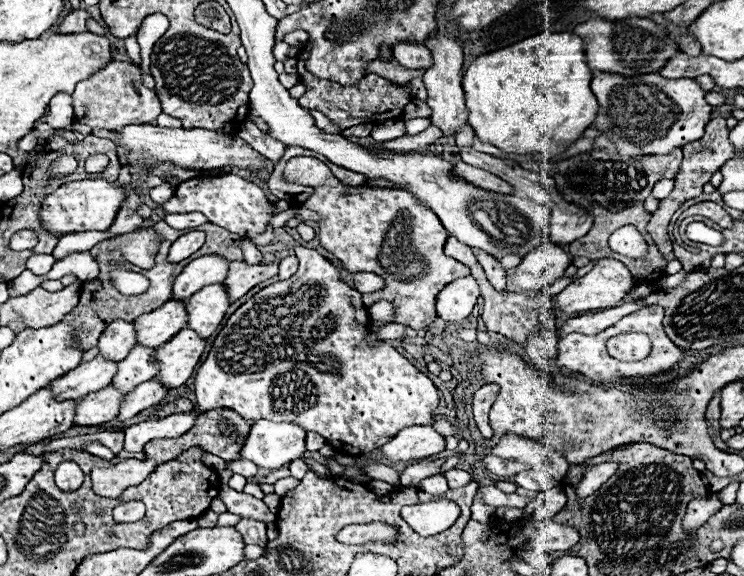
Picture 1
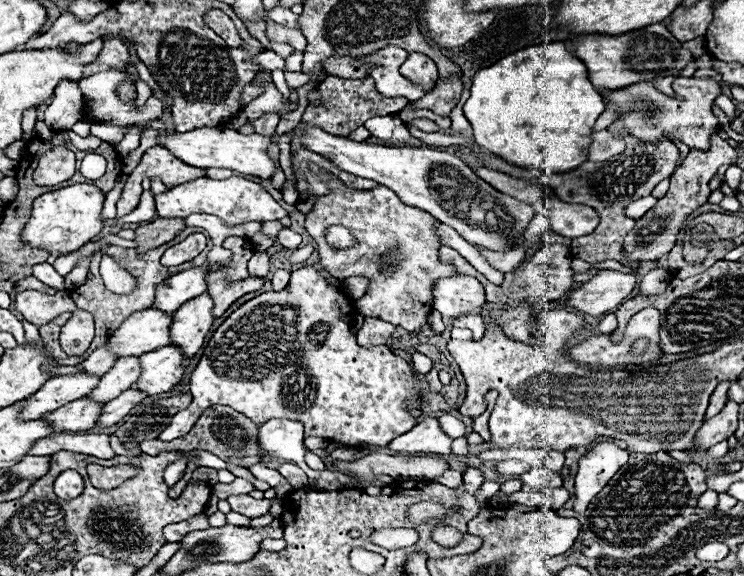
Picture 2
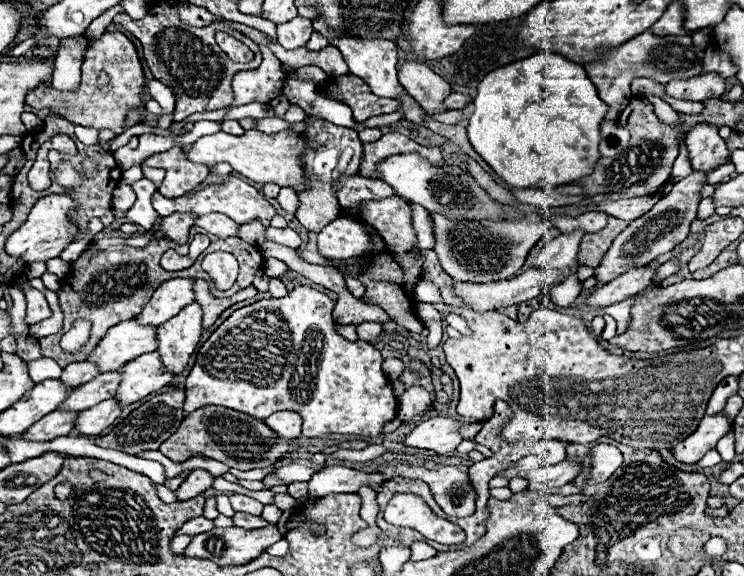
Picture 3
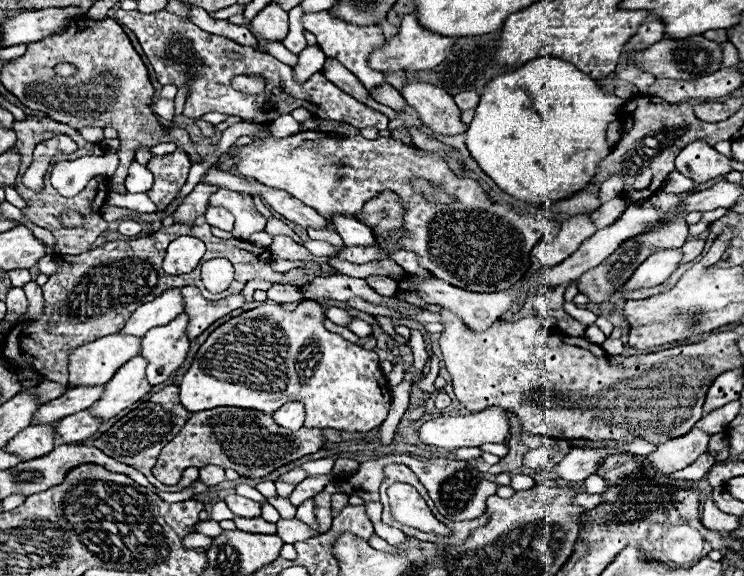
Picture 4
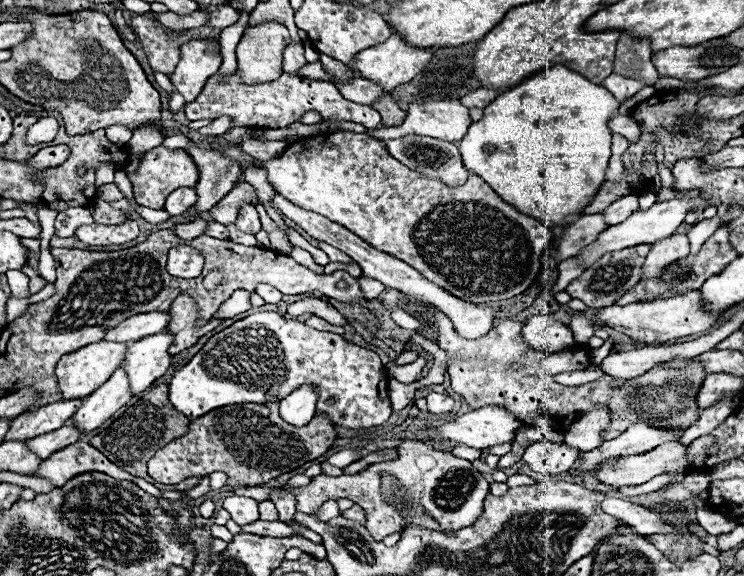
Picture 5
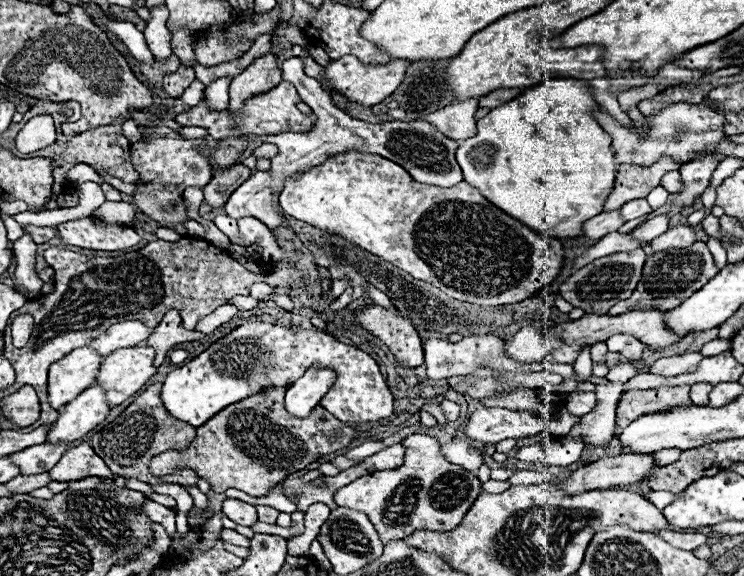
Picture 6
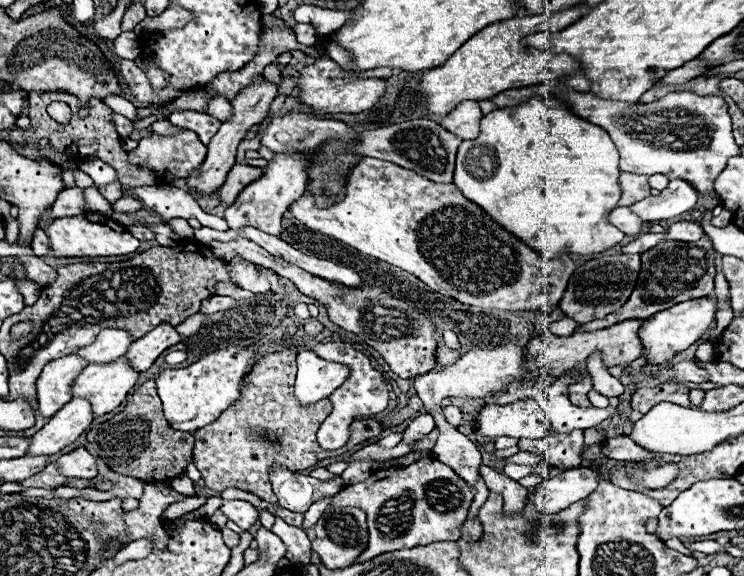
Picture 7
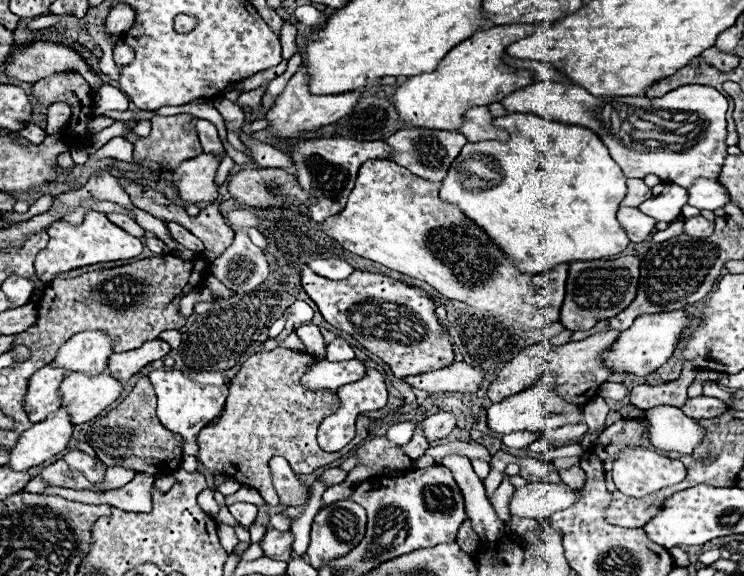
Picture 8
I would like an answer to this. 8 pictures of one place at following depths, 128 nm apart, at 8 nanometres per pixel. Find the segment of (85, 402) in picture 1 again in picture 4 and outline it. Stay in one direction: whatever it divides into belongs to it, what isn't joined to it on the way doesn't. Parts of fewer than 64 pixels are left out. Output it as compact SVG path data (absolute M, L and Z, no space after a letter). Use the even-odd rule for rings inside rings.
M40 424L40 426L28 426L16 438L12 438L4 450L18 456L22 462L40 458L48 454L48 450L54 448L54 424Z

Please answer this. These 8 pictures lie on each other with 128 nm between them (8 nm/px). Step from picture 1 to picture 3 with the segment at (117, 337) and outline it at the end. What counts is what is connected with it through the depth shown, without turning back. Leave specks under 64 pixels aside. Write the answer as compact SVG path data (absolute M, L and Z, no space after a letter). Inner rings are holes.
M72 362L62 370L60 382L64 386L74 386L76 388L76 386L88 382L88 378L94 378L94 376L98 376L98 370L96 370L94 364L90 364L90 362Z

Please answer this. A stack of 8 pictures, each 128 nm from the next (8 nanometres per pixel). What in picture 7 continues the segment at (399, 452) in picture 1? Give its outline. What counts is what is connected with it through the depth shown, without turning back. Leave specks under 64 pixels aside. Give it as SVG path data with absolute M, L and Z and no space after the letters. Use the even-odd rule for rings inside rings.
M532 398L505 405L488 404L478 414L478 432L488 438L544 438L548 428L548 414Z

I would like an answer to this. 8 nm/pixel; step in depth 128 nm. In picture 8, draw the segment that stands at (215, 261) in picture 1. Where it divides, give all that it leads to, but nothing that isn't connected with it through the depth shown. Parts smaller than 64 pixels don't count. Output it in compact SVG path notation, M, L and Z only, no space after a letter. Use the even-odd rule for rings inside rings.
M90 330L74 334L54 356L50 366L64 368L68 372L82 372L96 376L104 372L110 356L110 338L104 332Z

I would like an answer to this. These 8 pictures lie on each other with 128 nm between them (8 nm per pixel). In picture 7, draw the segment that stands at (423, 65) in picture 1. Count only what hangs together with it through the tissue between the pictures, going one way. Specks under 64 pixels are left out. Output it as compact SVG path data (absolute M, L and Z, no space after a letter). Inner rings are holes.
M464 102L442 118L442 126L448 132L460 136L462 140L474 140L480 136L480 120L482 120L480 104Z

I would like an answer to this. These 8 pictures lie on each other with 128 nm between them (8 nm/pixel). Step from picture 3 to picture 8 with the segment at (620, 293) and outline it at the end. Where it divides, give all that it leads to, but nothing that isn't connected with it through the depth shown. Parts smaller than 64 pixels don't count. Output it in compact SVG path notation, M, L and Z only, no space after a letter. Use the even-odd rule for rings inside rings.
M694 216L684 220L684 234L694 238L708 238L714 232L714 222L706 220L704 216Z

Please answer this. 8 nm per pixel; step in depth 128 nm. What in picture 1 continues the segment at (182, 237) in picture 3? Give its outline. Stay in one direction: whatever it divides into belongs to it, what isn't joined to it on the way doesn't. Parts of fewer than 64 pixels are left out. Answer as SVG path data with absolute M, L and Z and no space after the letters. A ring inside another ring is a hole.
M146 226L136 232L122 234L120 238L110 238L110 240L98 242L90 252L92 252L92 256L98 256L104 250L120 250L124 260L128 260L140 268L152 268L160 242L162 242L160 234L152 226Z

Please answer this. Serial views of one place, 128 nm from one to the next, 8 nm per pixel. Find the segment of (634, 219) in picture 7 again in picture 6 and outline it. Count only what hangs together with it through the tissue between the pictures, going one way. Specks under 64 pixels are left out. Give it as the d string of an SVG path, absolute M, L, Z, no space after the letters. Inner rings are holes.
M618 210L612 212L602 212L590 220L584 222L584 238L586 240L600 240L610 232L616 232L624 224L622 216Z

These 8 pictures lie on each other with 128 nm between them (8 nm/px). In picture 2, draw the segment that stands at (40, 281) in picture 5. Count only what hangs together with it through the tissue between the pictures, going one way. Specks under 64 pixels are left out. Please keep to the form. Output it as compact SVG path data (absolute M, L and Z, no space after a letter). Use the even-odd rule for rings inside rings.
M26 290L20 292L16 296L16 308L20 310L20 314L34 326L44 326L48 324L52 318L56 318L56 314L62 312L72 312L76 310L68 290L56 292L52 296L42 294L38 290Z

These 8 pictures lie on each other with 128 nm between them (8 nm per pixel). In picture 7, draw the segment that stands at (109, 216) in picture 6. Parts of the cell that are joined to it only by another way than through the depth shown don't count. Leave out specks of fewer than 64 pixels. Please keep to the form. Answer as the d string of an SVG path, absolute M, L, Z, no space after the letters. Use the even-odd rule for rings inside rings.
M122 196L114 206L114 212L134 212L134 210L138 210L138 208L142 208L142 202L138 200L138 198L134 198L134 196Z

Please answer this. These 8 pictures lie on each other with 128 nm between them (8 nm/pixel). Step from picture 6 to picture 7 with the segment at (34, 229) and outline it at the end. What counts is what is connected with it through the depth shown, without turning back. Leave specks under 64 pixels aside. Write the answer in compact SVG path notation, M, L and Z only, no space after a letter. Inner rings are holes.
M36 230L34 238L32 238L32 252L34 256L46 256L48 252L48 236L44 230Z

